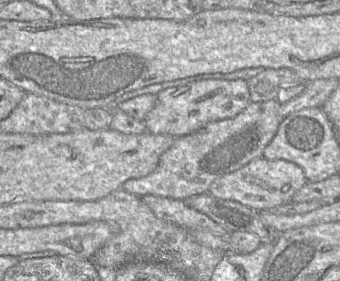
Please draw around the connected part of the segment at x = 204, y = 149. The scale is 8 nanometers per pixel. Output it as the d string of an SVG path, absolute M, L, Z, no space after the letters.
M278 100L250 102L233 118L214 121L193 133L175 137L152 173L128 179L122 189L139 197L151 194L179 200L207 192L215 179L263 157L264 149L275 136L283 118Z

